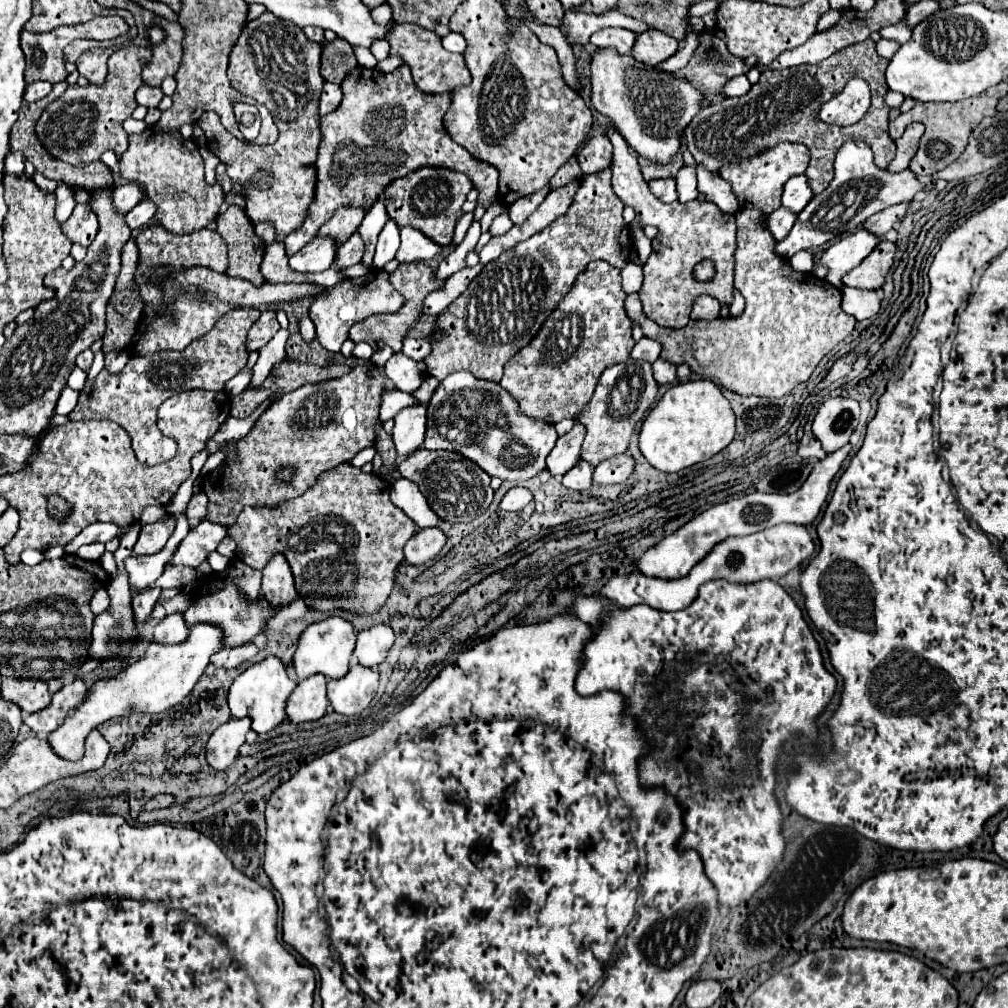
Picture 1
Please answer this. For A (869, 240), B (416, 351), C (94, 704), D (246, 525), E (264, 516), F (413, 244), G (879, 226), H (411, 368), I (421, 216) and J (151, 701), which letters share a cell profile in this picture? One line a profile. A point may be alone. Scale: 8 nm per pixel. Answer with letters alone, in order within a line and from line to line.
A
B
C J
D E
F
G
H
I

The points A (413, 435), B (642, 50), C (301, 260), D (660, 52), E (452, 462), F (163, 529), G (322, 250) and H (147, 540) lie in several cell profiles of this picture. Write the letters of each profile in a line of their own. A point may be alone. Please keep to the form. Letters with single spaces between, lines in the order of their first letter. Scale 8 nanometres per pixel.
A
B D
C G
E
F H

